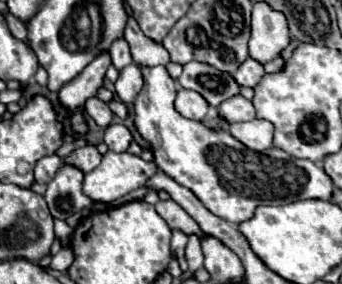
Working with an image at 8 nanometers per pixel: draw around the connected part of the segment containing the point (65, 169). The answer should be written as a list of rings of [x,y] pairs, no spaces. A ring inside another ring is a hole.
[[[64,162],[58,168],[56,176],[50,180],[44,194],[50,214],[54,218],[66,220],[70,214],[76,214],[86,208],[94,208],[94,200],[90,200],[82,192],[82,176],[84,172],[74,164]]]

